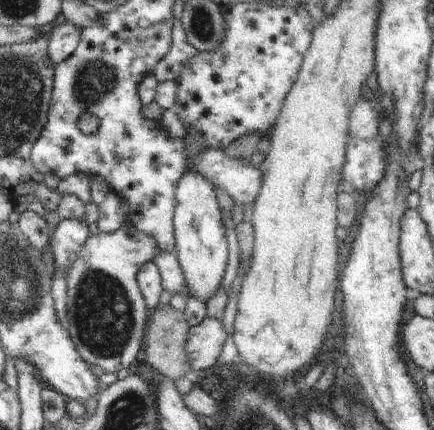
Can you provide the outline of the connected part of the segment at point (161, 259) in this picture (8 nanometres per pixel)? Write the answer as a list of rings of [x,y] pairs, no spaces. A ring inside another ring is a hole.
[[[156,248],[151,261],[154,262],[159,269],[163,289],[169,291],[172,296],[176,293],[182,293],[182,295],[190,297],[189,289],[184,281],[182,268],[174,252],[171,253]]]

